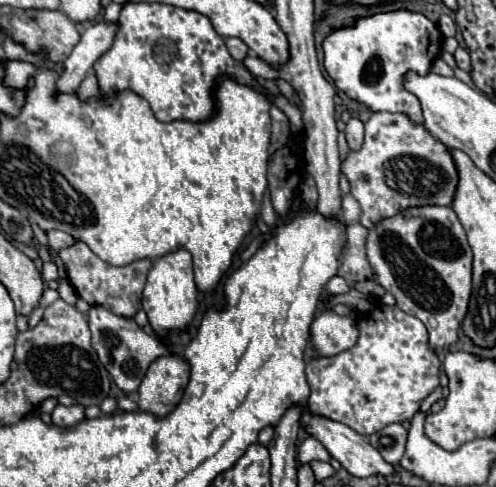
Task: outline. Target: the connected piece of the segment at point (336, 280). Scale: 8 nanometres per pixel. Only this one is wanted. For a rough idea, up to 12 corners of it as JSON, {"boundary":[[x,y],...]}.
{"boundary":[[342,276],[328,282],[328,294],[346,294],[350,288]]}

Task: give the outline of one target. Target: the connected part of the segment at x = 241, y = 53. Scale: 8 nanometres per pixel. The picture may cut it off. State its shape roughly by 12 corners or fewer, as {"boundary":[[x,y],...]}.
{"boundary":[[226,38],[228,52],[244,60],[248,46],[240,38]]}

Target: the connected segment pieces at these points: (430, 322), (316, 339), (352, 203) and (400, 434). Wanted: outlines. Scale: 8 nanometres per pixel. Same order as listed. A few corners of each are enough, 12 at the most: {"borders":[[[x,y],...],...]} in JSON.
{"borders":[[[450,206],[406,208],[366,238],[372,280],[458,342],[472,250]],[[326,310],[310,334],[318,354],[336,356],[356,344],[350,316]],[[348,194],[342,198],[342,220],[358,222],[360,206]],[[388,424],[370,436],[386,462],[398,464],[406,446],[406,428]]]}

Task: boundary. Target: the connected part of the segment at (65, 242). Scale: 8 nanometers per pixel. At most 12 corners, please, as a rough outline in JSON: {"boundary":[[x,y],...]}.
{"boundary":[[60,230],[46,232],[48,244],[54,250],[70,246],[74,238]]}

